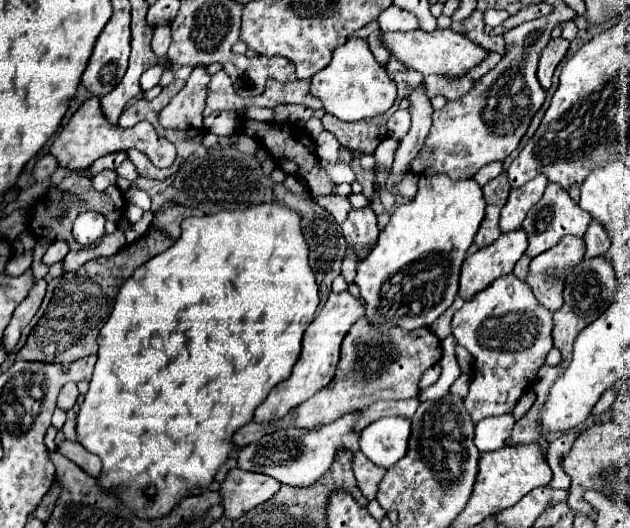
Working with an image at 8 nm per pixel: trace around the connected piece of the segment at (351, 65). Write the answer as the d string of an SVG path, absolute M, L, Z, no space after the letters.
M350 37L332 53L332 61L312 77L312 95L316 95L324 109L338 119L360 121L386 113L396 99L396 85L388 77L386 69L376 63L368 41Z

